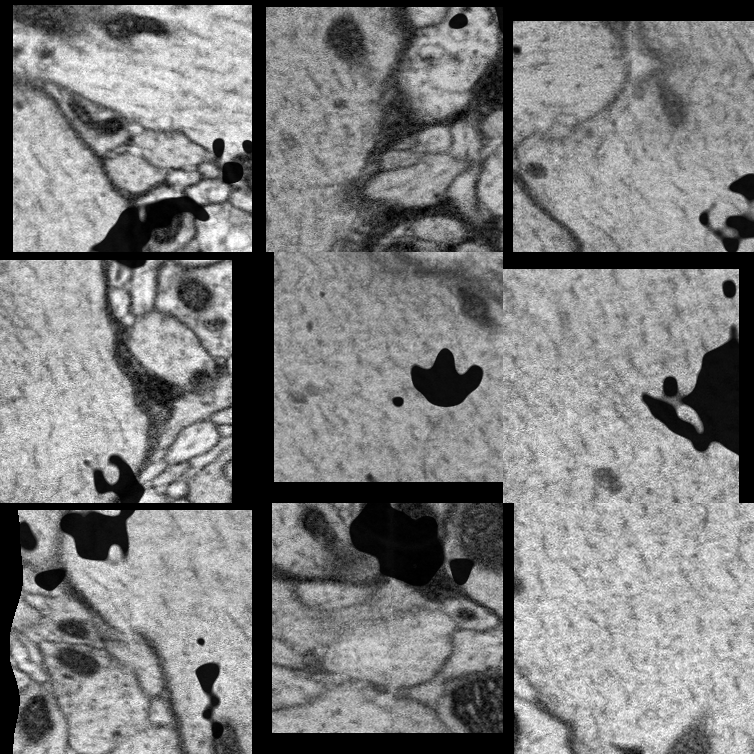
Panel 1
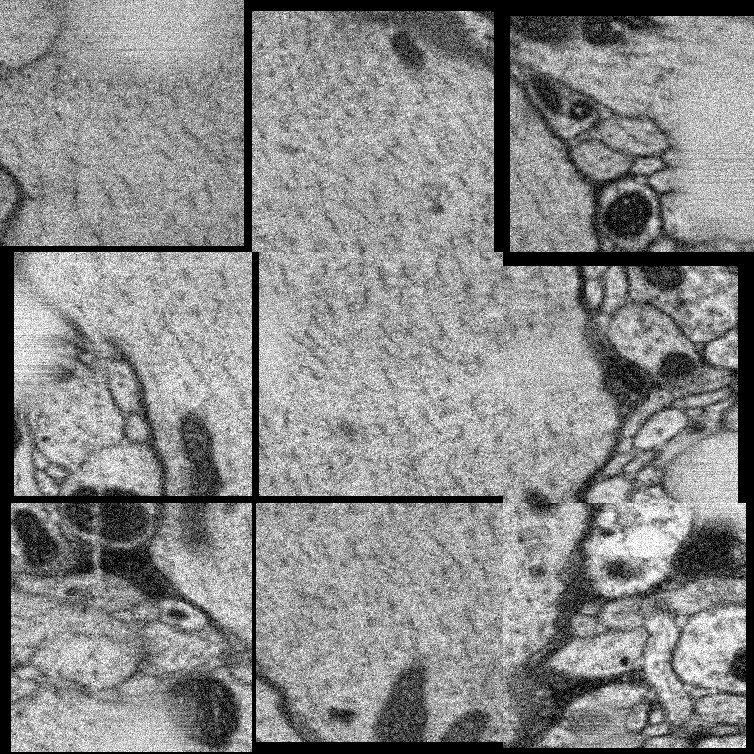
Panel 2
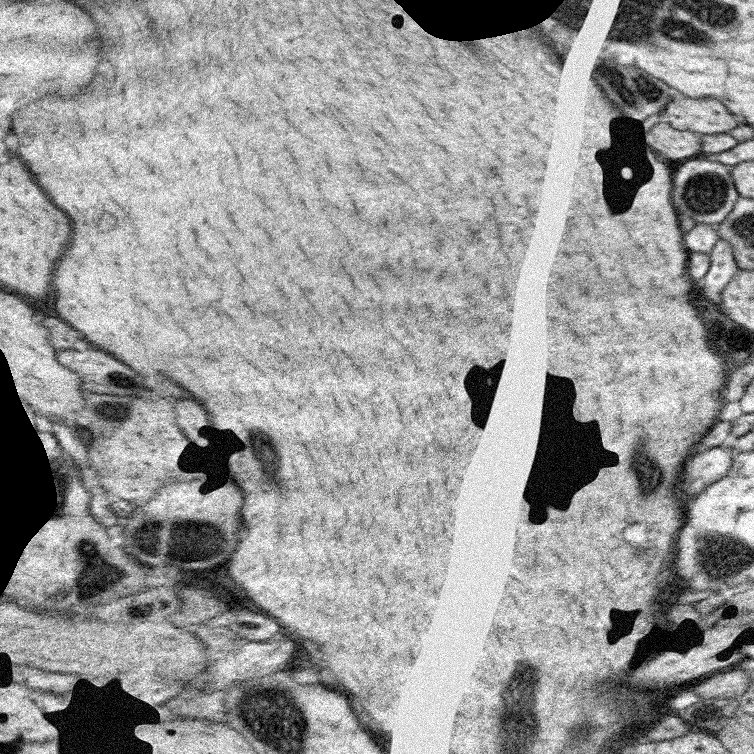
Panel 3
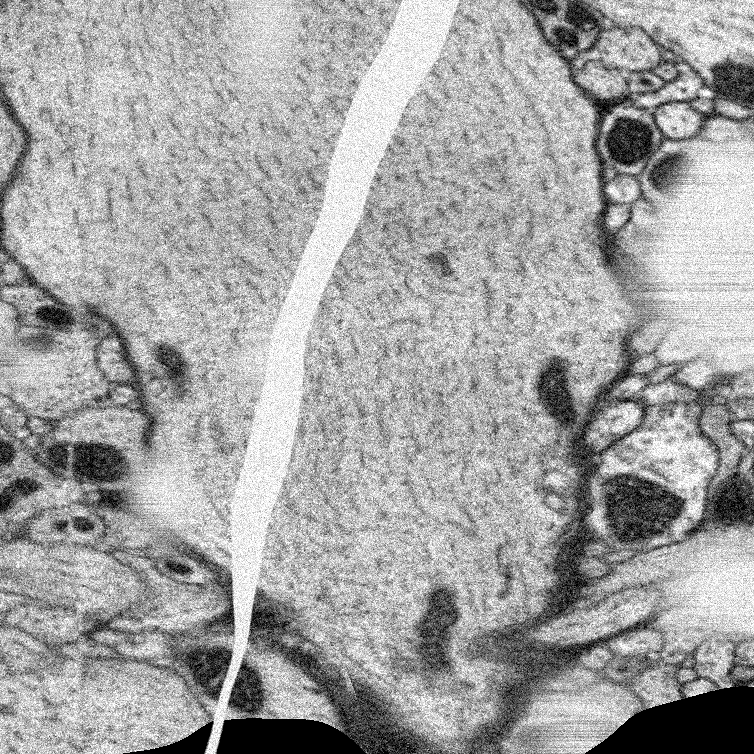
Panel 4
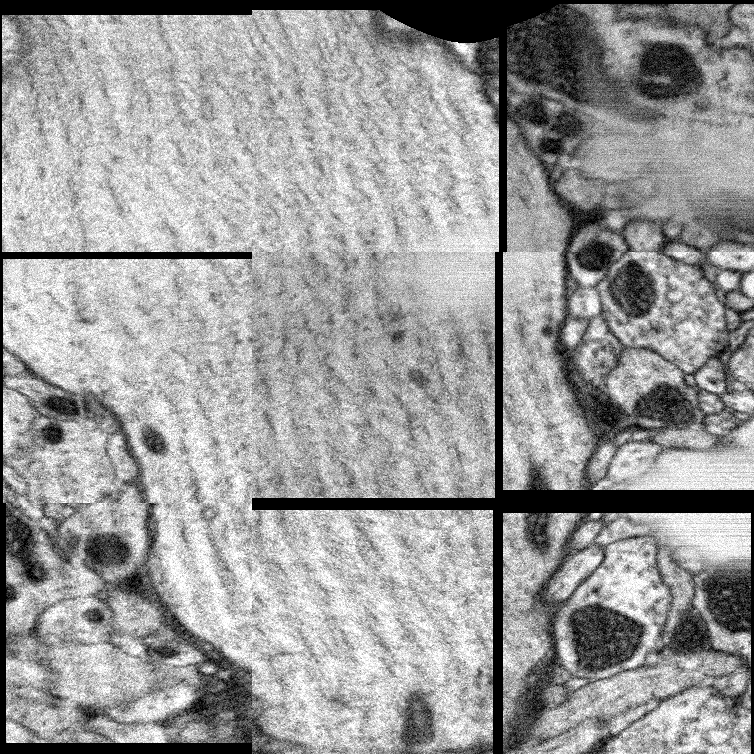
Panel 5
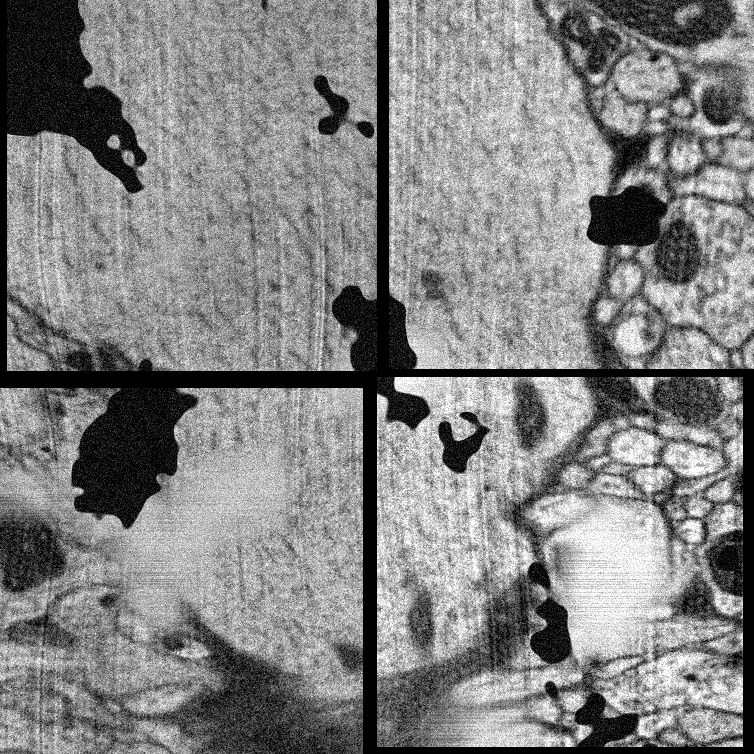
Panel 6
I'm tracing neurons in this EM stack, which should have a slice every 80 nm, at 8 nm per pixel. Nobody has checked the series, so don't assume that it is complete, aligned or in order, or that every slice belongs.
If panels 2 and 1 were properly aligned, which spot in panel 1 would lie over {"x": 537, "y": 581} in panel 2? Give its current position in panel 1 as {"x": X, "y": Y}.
{"x": 343, "y": 114}

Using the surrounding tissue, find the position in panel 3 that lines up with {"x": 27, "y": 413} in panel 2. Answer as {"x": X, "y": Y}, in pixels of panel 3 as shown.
{"x": 85, "y": 453}

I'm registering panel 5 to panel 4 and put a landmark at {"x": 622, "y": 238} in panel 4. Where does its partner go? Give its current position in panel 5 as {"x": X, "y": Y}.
{"x": 581, "y": 352}

